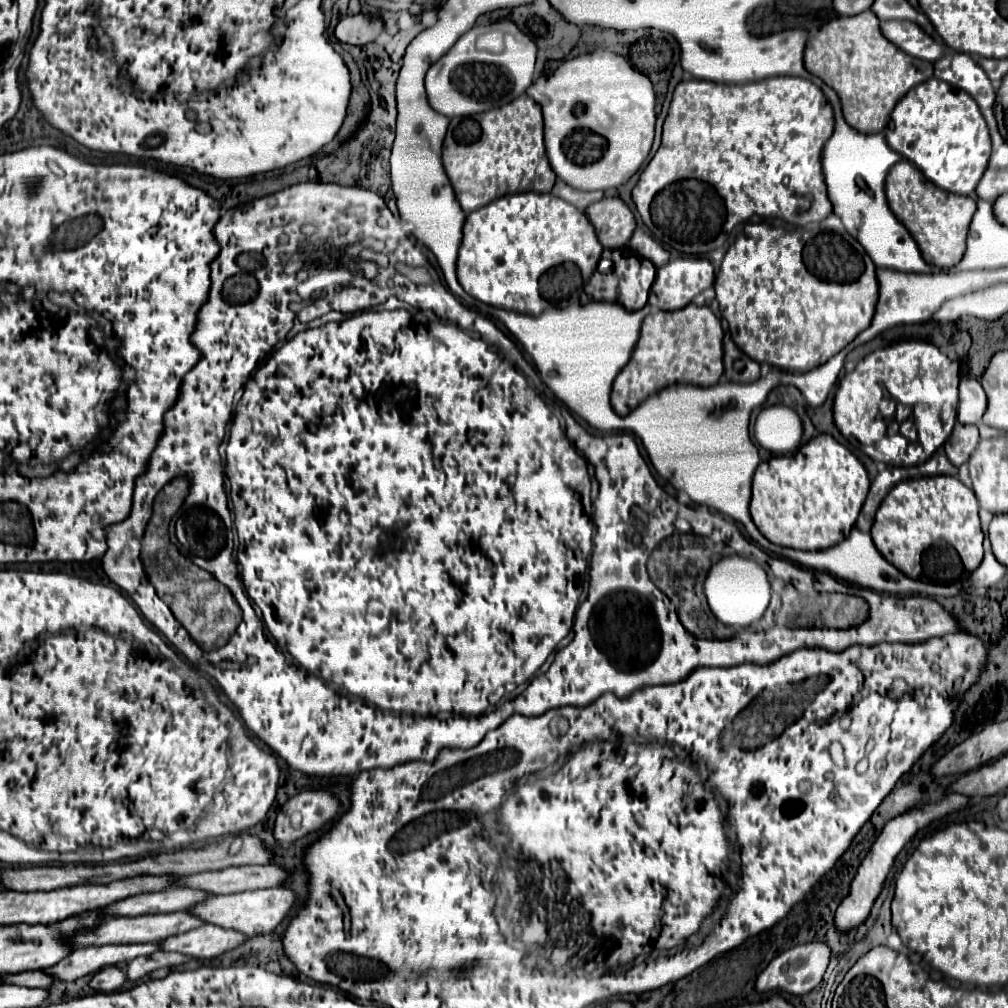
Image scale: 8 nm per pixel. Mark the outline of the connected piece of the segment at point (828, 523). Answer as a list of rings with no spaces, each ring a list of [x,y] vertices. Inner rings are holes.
[[[817,434],[793,456],[775,456],[759,464],[753,478],[751,518],[773,544],[821,550],[849,536],[867,492],[869,478],[859,458],[831,434]]]

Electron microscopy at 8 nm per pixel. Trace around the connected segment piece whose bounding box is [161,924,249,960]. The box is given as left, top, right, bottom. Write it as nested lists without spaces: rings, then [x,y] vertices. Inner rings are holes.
[[[205,924],[201,928],[191,930],[189,934],[167,938],[161,944],[161,948],[205,960],[205,958],[217,958],[229,950],[235,950],[241,944],[245,944],[247,940],[249,940],[249,936],[243,936],[241,932]]]

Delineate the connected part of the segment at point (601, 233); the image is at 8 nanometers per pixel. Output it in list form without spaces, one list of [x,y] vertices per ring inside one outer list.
[[[603,198],[591,204],[585,214],[603,248],[623,248],[635,230],[633,212],[621,198]]]

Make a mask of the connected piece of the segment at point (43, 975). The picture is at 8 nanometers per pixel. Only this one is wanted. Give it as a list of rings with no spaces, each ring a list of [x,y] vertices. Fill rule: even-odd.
[[[29,970],[29,972],[19,972],[19,974],[9,974],[5,976],[7,984],[23,984],[29,988],[49,988],[55,978],[43,970]]]

